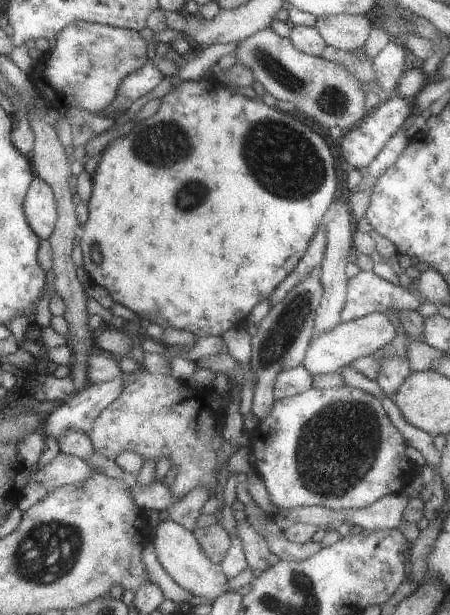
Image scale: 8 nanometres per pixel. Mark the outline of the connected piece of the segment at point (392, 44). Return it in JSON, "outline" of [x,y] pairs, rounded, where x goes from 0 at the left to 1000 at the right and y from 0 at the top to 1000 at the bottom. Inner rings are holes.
{"outline":[[[867,65],[827,94],[824,104],[840,143],[867,156],[898,115],[902,81],[878,65]]]}

